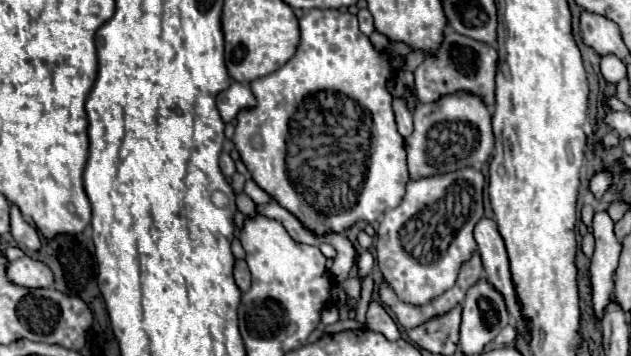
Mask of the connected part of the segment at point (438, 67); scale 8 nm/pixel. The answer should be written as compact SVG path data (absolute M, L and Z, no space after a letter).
M446 28L446 40L442 42L436 56L426 58L414 72L416 76L416 98L422 104L436 102L446 94L466 92L478 96L490 110L494 104L494 76L498 68L498 52L494 46L466 38L456 30Z

